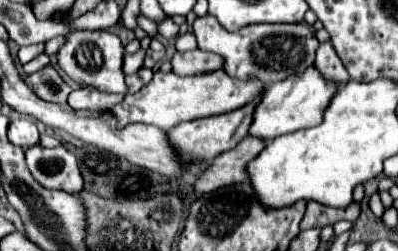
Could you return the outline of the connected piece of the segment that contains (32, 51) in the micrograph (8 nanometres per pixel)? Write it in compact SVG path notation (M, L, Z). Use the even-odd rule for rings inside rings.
M38 43L38 45L28 45L28 47L20 47L18 51L18 59L20 63L28 63L30 59L34 59L36 55L44 53L44 43Z

